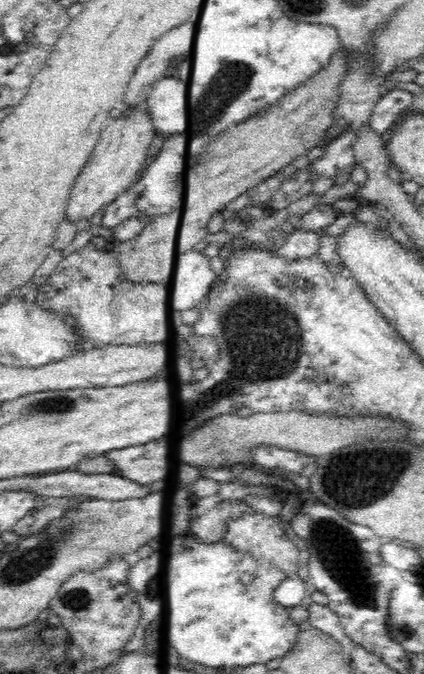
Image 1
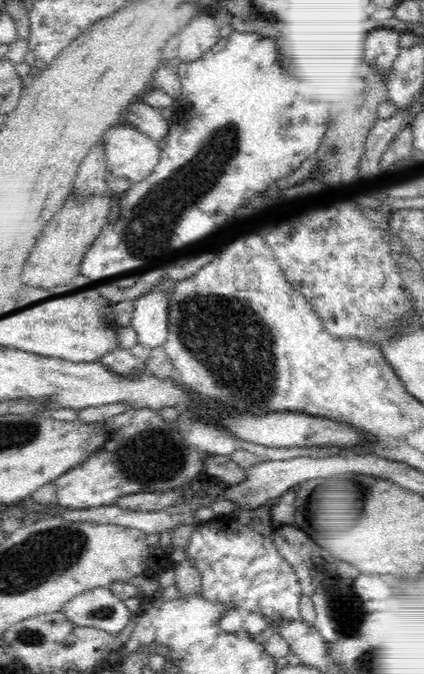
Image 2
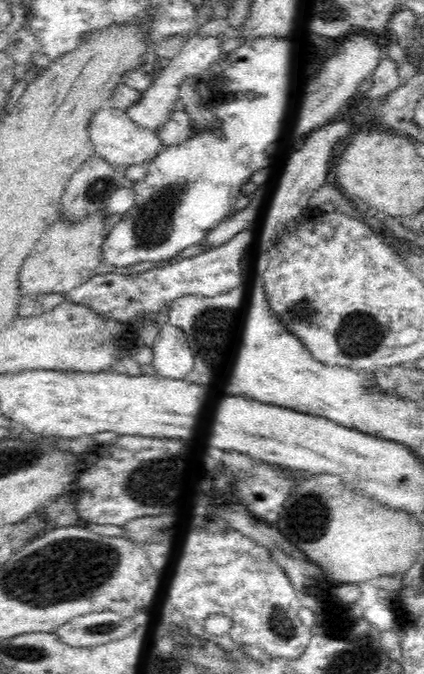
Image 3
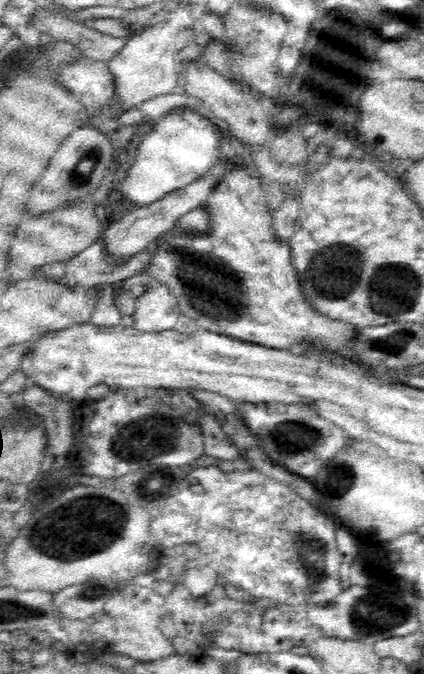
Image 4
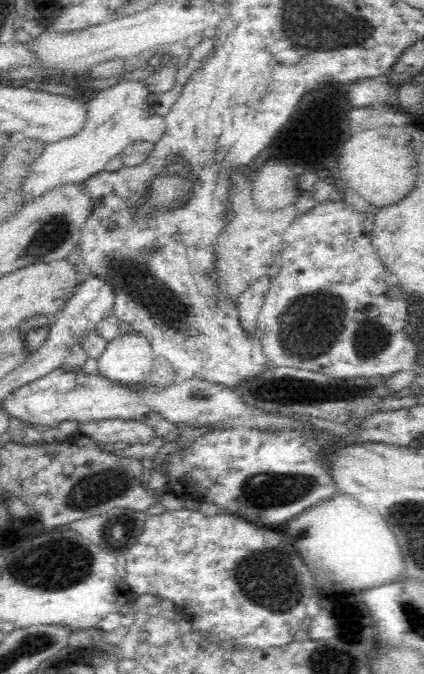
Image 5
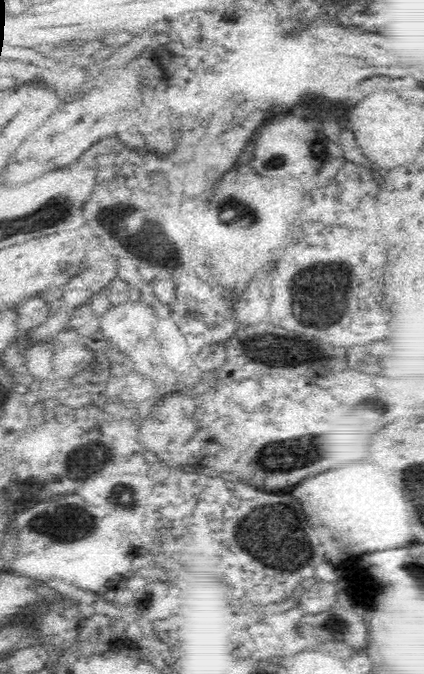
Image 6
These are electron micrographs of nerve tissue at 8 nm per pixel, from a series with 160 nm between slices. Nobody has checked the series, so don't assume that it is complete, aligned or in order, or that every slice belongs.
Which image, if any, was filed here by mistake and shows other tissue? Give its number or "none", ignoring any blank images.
none

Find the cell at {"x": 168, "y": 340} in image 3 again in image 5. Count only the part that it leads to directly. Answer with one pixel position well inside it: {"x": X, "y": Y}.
{"x": 127, "y": 360}

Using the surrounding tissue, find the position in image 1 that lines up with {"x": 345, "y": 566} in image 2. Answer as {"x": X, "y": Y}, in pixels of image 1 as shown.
{"x": 358, "y": 537}

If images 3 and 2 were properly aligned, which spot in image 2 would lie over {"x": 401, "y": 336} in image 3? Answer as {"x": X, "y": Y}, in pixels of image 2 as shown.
{"x": 410, "y": 325}

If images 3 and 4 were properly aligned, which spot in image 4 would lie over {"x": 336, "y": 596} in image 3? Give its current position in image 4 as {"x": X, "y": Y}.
{"x": 377, "y": 549}

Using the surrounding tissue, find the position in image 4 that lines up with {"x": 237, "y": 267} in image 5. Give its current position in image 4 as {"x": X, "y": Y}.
{"x": 254, "y": 221}

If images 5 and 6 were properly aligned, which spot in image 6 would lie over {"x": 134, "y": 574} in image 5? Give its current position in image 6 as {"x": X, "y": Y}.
{"x": 147, "y": 536}

